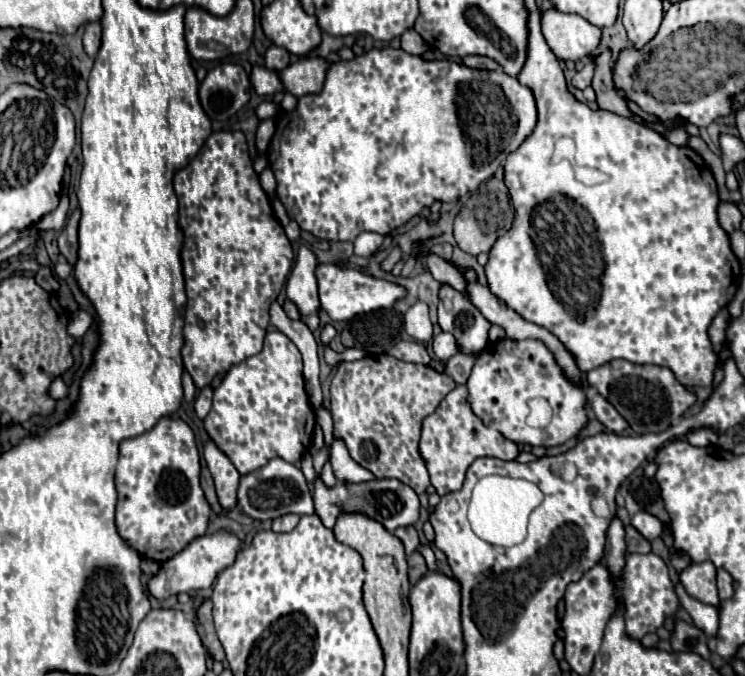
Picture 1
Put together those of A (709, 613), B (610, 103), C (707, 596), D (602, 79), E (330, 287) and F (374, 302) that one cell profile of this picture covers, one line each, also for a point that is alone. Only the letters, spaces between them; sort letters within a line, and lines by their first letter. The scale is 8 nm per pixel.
A
B D
C
E F

